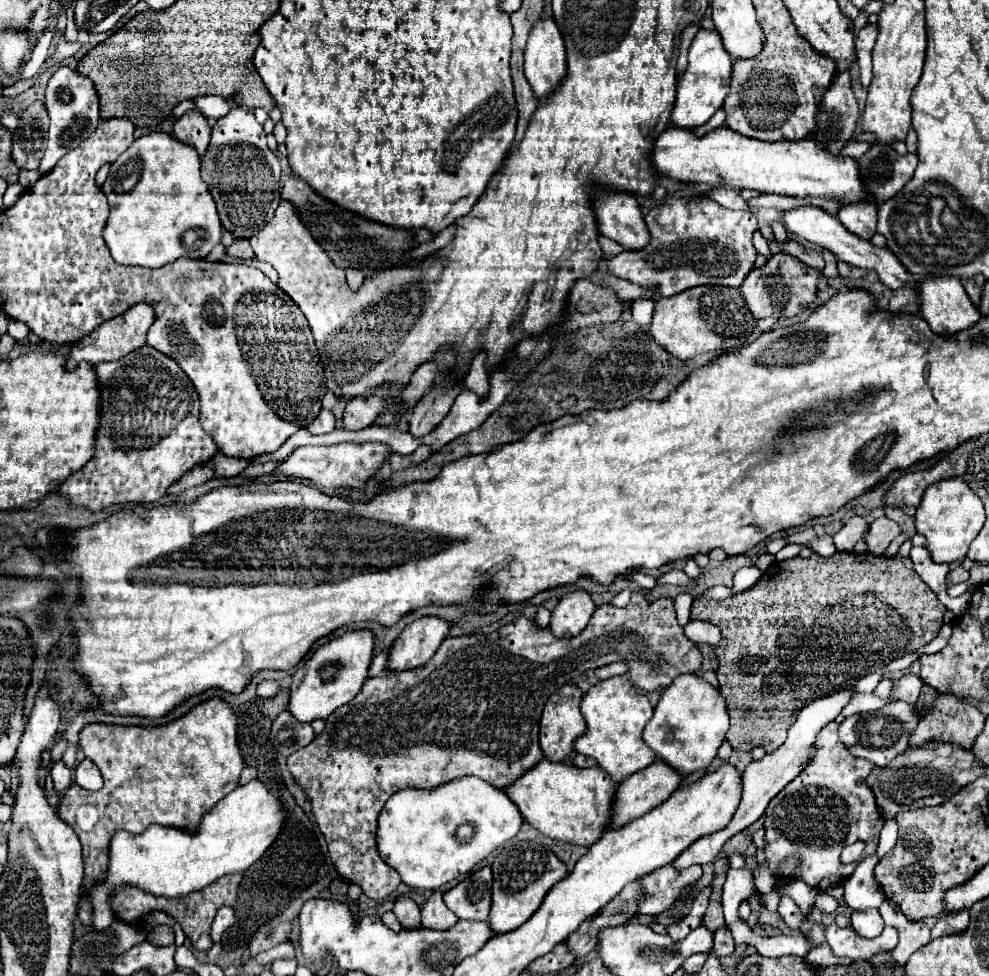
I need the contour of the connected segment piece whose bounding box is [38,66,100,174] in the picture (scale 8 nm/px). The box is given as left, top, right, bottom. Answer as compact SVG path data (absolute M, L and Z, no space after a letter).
M66 66L58 68L48 86L46 86L46 98L44 98L46 110L48 110L48 118L50 118L50 128L48 128L48 146L46 146L46 154L40 160L40 174L48 174L56 162L70 150L74 150L82 140L90 138L92 132L96 130L98 122L100 122L100 112L98 112L98 94L94 90L92 80L88 80L86 76L82 76L76 70L70 70Z

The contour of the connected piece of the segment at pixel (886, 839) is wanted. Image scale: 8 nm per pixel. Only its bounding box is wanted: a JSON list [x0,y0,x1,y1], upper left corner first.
[876,818,898,858]

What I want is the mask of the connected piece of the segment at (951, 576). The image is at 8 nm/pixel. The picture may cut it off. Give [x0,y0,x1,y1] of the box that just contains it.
[946,566,968,588]

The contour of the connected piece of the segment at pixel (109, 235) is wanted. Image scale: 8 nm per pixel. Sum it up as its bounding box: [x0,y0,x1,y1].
[102,132,224,268]

